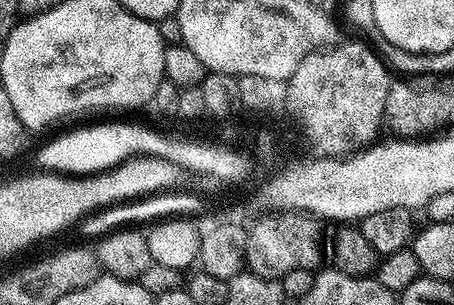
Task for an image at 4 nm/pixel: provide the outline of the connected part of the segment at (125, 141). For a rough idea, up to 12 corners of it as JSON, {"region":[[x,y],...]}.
{"region":[[130,122],[76,128],[36,154],[41,171],[95,175],[161,156],[171,135]]}

